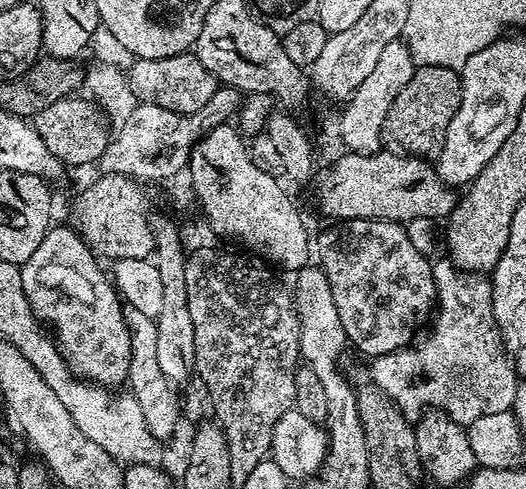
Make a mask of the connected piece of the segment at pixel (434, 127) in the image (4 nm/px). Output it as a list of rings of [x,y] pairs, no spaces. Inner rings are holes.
[[[419,66],[415,70],[412,81],[400,89],[396,96],[396,101],[392,101],[392,109],[388,109],[386,118],[385,138],[390,139],[395,148],[401,149],[407,155],[416,155],[419,157],[437,156],[445,143],[448,134],[448,127],[454,118],[457,109],[462,101],[462,76],[453,67],[424,67]]]

